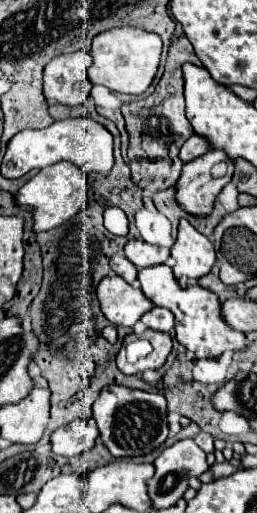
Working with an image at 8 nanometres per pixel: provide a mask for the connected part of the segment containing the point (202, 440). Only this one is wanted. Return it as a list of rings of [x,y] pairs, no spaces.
[[[199,431],[199,433],[197,433],[195,443],[197,443],[205,453],[214,452],[214,439],[209,433],[205,433],[205,431]]]

